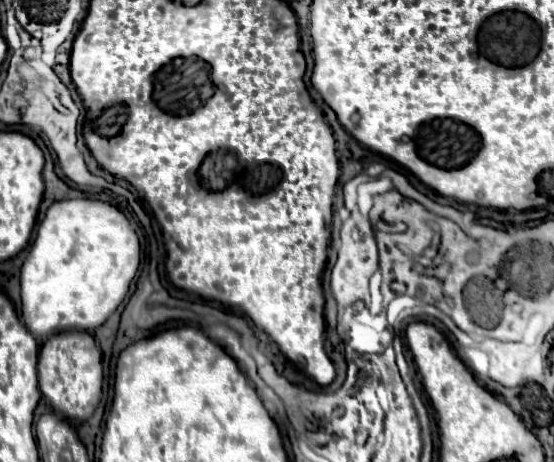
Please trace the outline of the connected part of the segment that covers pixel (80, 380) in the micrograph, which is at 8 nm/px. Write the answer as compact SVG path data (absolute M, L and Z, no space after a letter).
M63 332L63 336L51 336L39 354L39 388L41 394L51 404L53 412L71 422L85 422L93 416L103 388L103 366L101 366L101 350L91 334L87 332Z

